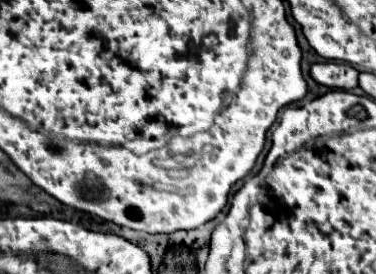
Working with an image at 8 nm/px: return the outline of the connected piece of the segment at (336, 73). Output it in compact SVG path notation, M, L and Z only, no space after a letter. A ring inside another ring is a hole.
M317 63L311 67L311 77L321 83L327 85L331 89L355 89L357 87L357 77L359 71L351 65L345 63Z

